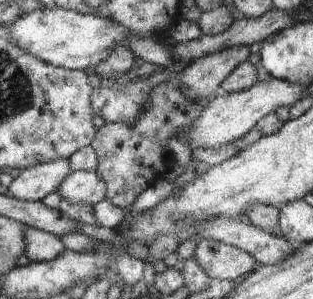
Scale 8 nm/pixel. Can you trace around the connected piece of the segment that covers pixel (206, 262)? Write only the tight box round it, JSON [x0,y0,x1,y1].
[192,240,258,281]

